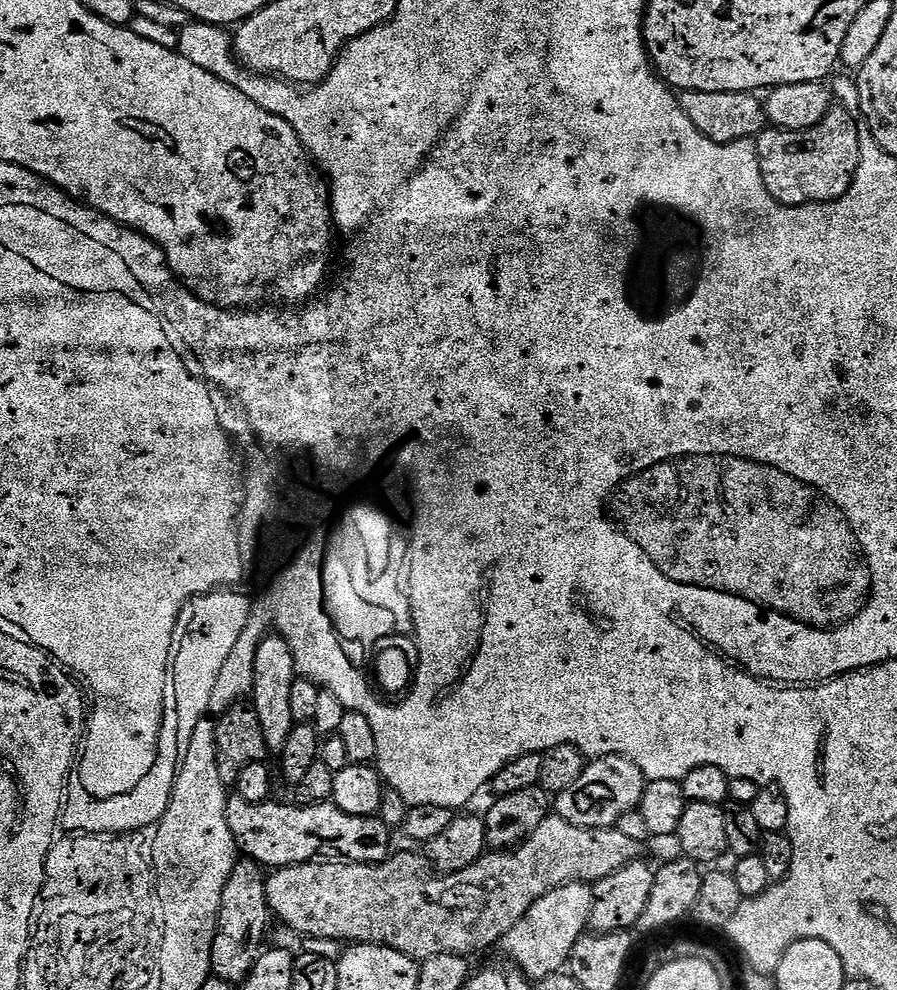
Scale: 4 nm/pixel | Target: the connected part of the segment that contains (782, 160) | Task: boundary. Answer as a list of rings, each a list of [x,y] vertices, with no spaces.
[[[833,106],[818,126],[805,132],[765,127],[754,143],[762,182],[780,204],[796,208],[800,204],[829,204],[850,190],[862,159],[858,120],[846,109]]]

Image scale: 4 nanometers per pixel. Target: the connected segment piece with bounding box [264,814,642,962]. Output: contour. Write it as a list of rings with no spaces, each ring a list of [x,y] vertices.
[[[550,814],[542,822],[542,826],[538,826],[538,830],[534,830],[534,834],[529,840],[524,841],[519,848],[489,851],[481,856],[478,862],[474,862],[474,866],[466,866],[466,870],[437,874],[423,855],[415,856],[412,852],[399,852],[397,851],[389,856],[381,864],[313,862],[310,864],[295,864],[289,868],[277,868],[264,881],[269,913],[275,919],[277,916],[290,931],[297,932],[298,935],[304,936],[303,938],[338,940],[341,942],[355,942],[357,944],[381,944],[387,948],[398,950],[402,954],[409,956],[411,960],[417,962],[429,960],[438,954],[454,954],[455,956],[467,957],[469,955],[468,952],[480,952],[483,948],[490,947],[491,944],[499,945],[509,930],[523,918],[526,910],[530,910],[530,906],[534,902],[538,902],[538,898],[542,898],[550,890],[554,890],[563,884],[577,883],[591,886],[596,881],[614,874],[618,870],[622,870],[622,866],[626,866],[632,860],[641,859],[642,853],[640,852],[642,852],[642,846],[638,842],[634,842],[634,838],[626,838],[626,834],[622,834],[617,828],[584,828],[581,824],[570,823],[569,820],[564,819],[563,815]]]

